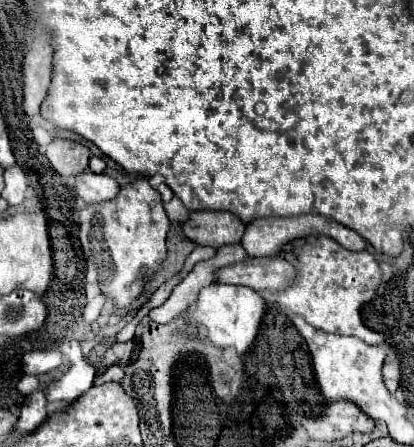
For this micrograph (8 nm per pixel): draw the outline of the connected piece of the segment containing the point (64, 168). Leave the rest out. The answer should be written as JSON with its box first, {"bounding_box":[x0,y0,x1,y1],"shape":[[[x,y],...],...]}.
{"bounding_box":[46,139,90,177],"shape":[[[54,139],[46,149],[46,157],[62,177],[76,177],[86,171],[90,153],[86,145],[68,139]]]}

